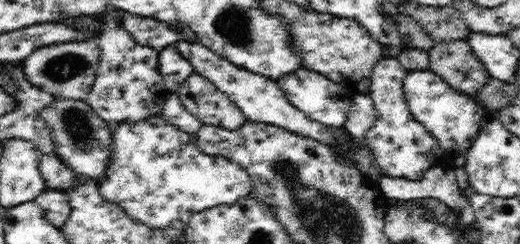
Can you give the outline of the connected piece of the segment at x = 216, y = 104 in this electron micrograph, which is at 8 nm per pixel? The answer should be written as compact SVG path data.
M192 73L176 93L186 110L202 125L234 131L242 128L248 121L229 96L199 74Z

